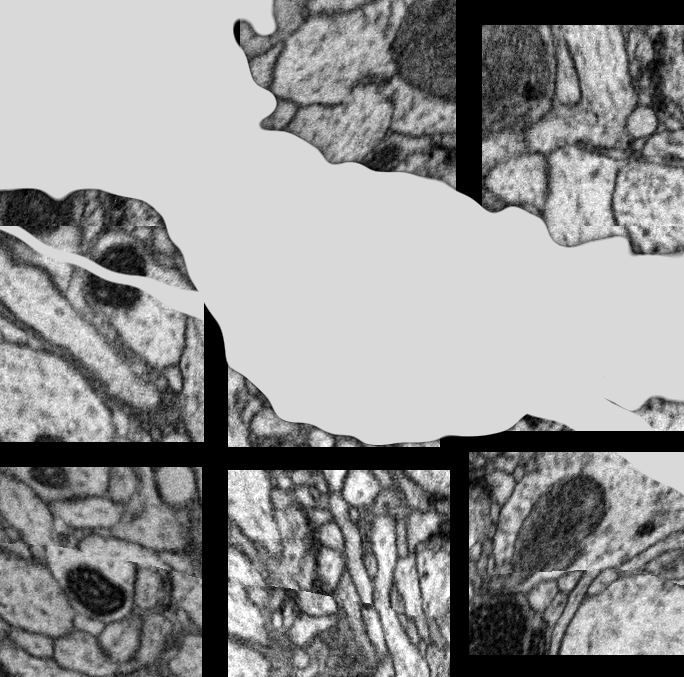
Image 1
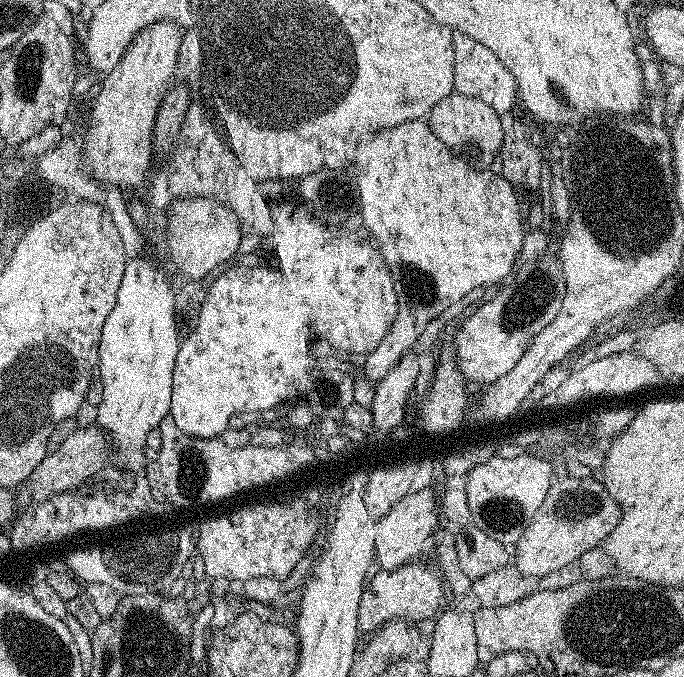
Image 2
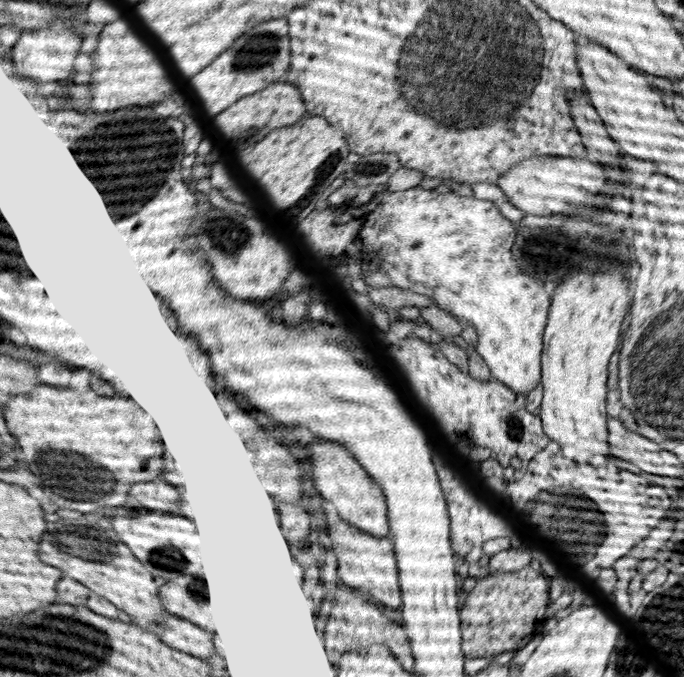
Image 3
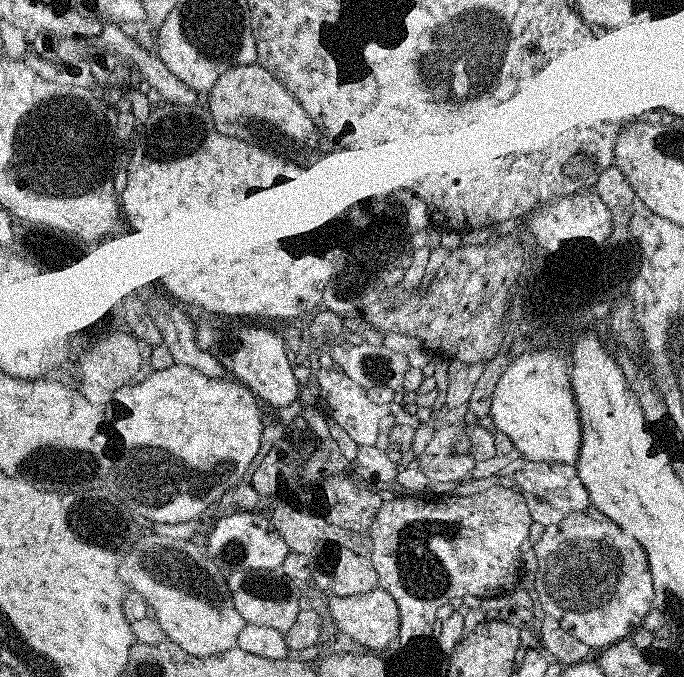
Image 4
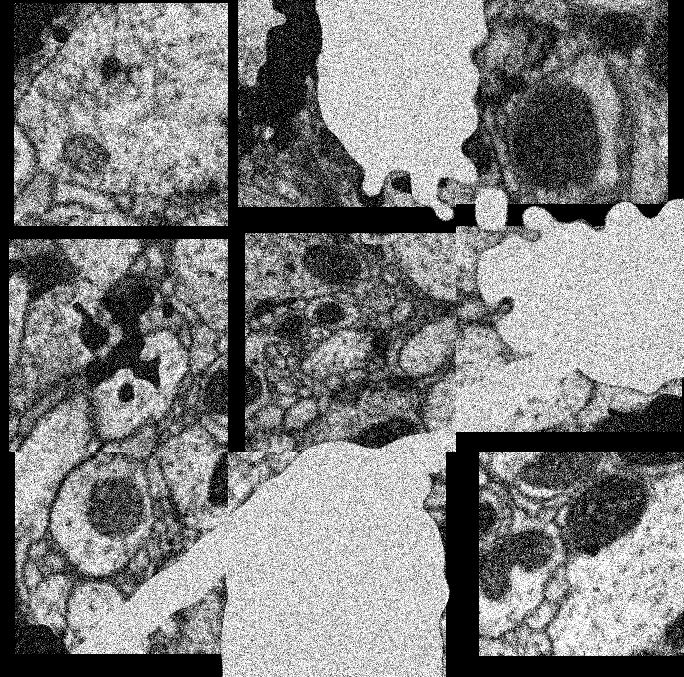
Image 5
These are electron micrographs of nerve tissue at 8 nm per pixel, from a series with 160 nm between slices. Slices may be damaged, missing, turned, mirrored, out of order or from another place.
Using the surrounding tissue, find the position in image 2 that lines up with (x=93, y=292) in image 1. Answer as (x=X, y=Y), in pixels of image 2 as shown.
(x=572, y=297)

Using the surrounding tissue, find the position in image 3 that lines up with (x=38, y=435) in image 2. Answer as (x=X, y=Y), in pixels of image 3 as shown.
(x=642, y=415)

